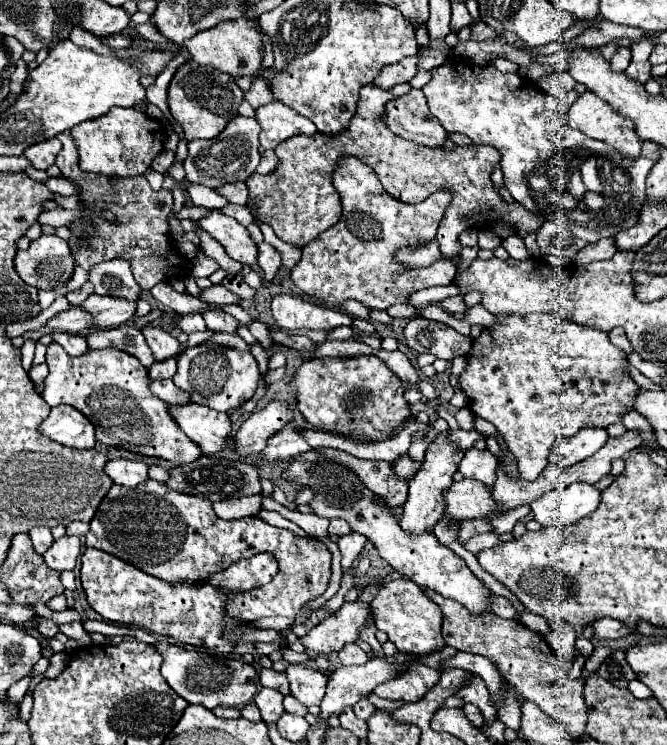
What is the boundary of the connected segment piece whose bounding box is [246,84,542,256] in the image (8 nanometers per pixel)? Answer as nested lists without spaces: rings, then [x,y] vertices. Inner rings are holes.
[[[368,84],[360,90],[360,100],[358,100],[358,106],[356,106],[356,114],[352,116],[350,126],[344,128],[342,132],[338,132],[334,136],[326,136],[326,134],[320,134],[320,132],[316,132],[314,136],[298,134],[298,136],[292,136],[292,138],[280,142],[278,148],[274,150],[276,156],[280,158],[280,166],[266,176],[252,174],[246,182],[246,186],[250,190],[248,202],[256,204],[256,208],[260,210],[258,220],[270,224],[274,228],[276,236],[280,236],[284,242],[290,242],[290,244],[300,246],[300,248],[304,244],[308,244],[310,240],[314,240],[316,236],[320,236],[322,232],[326,232],[328,228],[332,228],[340,218],[340,196],[332,186],[330,174],[336,168],[336,160],[342,154],[352,154],[352,156],[362,158],[378,174],[384,190],[400,202],[418,204],[418,202],[426,200],[432,192],[442,190],[442,188],[450,188],[454,192],[454,200],[444,214],[444,220],[448,220],[446,226],[452,224],[452,240],[442,240],[442,248],[440,248],[442,256],[458,256],[458,252],[462,248],[460,242],[458,242],[458,234],[464,232],[470,226],[492,226],[494,222],[498,222],[502,218],[502,220],[514,224],[516,230],[518,230],[518,236],[522,236],[522,238],[528,232],[540,228],[542,218],[534,216],[532,212],[528,212],[520,204],[504,202],[502,196],[494,190],[490,174],[500,162],[500,156],[498,156],[496,148],[490,148],[490,146],[458,146],[456,150],[444,150],[444,148],[426,148],[426,146],[418,146],[414,142],[408,142],[408,140],[396,136],[392,130],[388,130],[388,126],[384,122],[384,118],[386,118],[386,106],[384,104],[392,98],[394,96],[388,90],[380,90],[380,88],[374,88],[372,84]]]

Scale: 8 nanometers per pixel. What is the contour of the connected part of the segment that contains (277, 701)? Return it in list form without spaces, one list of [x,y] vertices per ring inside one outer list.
[[[260,688],[258,694],[254,696],[254,702],[256,706],[260,708],[260,714],[262,714],[262,720],[270,726],[270,724],[276,724],[278,718],[284,714],[284,706],[282,706],[282,694],[278,690],[272,690],[272,688]]]

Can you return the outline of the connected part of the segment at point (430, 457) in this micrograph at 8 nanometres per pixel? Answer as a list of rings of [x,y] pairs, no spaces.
[[[450,430],[436,434],[436,438],[430,442],[430,446],[426,450],[426,456],[422,460],[420,470],[410,480],[408,502],[404,504],[404,514],[402,514],[402,520],[400,520],[400,526],[402,526],[404,532],[408,532],[408,534],[424,534],[424,532],[434,530],[434,526],[442,518],[442,508],[444,508],[442,490],[446,490],[452,484],[452,476],[458,470],[458,464],[464,458],[464,454],[466,452],[462,448],[458,448],[450,440]]]

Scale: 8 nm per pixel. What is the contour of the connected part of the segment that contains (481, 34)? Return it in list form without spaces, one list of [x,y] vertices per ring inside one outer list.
[[[480,22],[472,24],[472,38],[474,40],[486,40],[486,38],[492,38],[492,36],[498,36],[498,32],[494,32],[490,26],[480,24]]]

